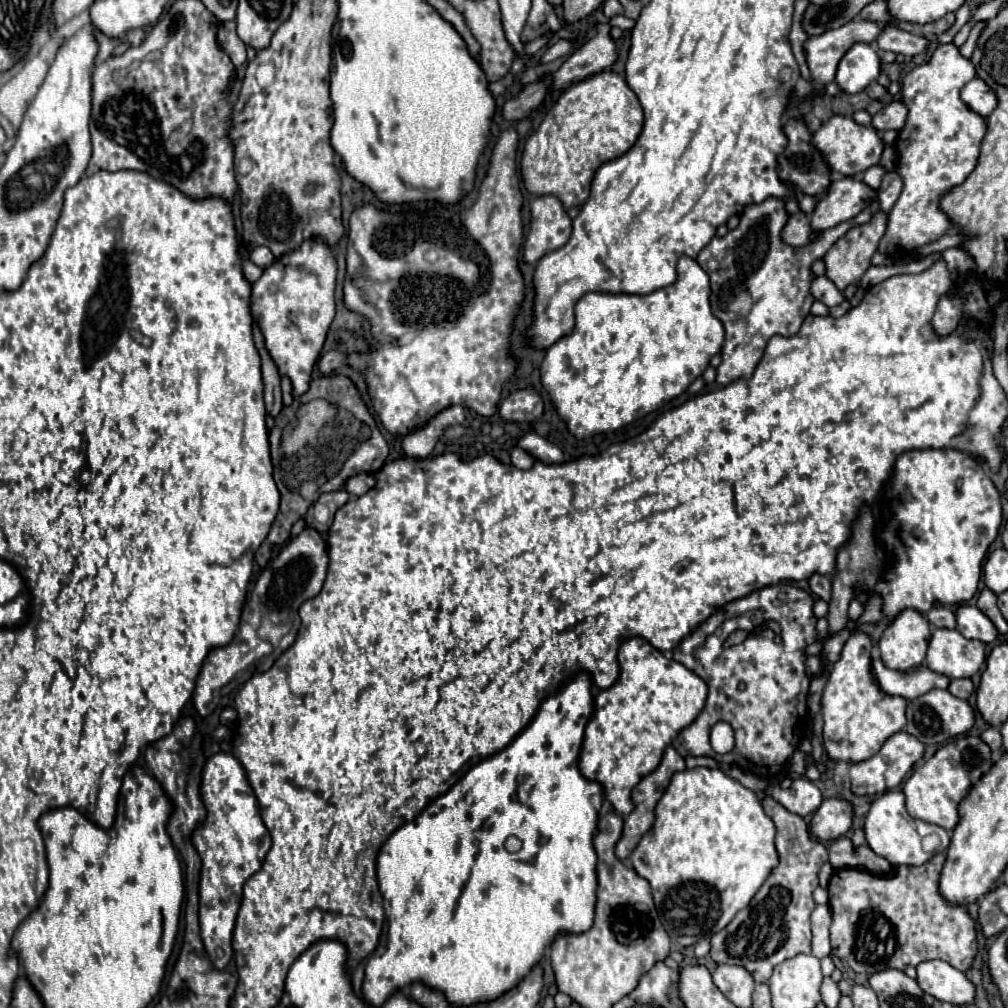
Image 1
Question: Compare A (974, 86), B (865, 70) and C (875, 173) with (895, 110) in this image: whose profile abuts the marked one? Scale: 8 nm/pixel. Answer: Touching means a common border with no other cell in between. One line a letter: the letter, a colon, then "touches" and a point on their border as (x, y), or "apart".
A: apart
B: apart
C: apart

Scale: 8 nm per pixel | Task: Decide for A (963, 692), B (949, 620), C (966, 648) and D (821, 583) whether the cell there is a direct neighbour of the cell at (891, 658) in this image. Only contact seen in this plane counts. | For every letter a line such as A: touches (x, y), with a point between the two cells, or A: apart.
A: apart
B: touches (929, 622)
C: touches (927, 646)
D: apart

